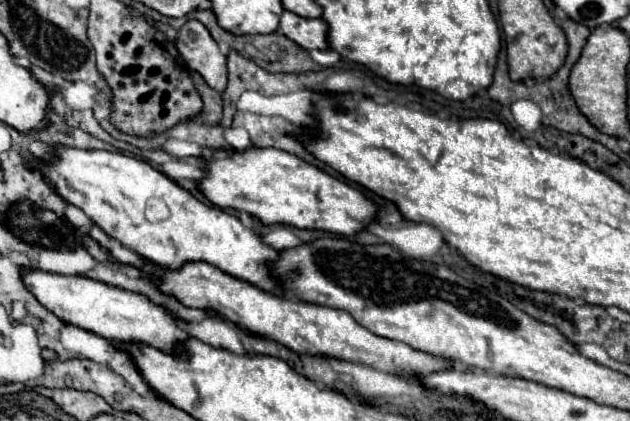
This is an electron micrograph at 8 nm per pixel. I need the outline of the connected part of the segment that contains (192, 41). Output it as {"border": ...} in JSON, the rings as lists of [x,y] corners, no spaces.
{"border":[[[188,20],[178,32],[176,48],[186,64],[198,72],[212,90],[220,94],[224,92],[224,86],[228,82],[226,56],[220,52],[218,44],[202,22]]]}

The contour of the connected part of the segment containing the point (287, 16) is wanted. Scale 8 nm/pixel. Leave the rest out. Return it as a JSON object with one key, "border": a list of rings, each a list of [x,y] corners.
{"border":[[[286,10],[282,12],[278,26],[278,32],[282,32],[286,38],[292,38],[292,42],[306,50],[326,50],[328,48],[326,30],[328,26],[322,18],[308,20]]]}

